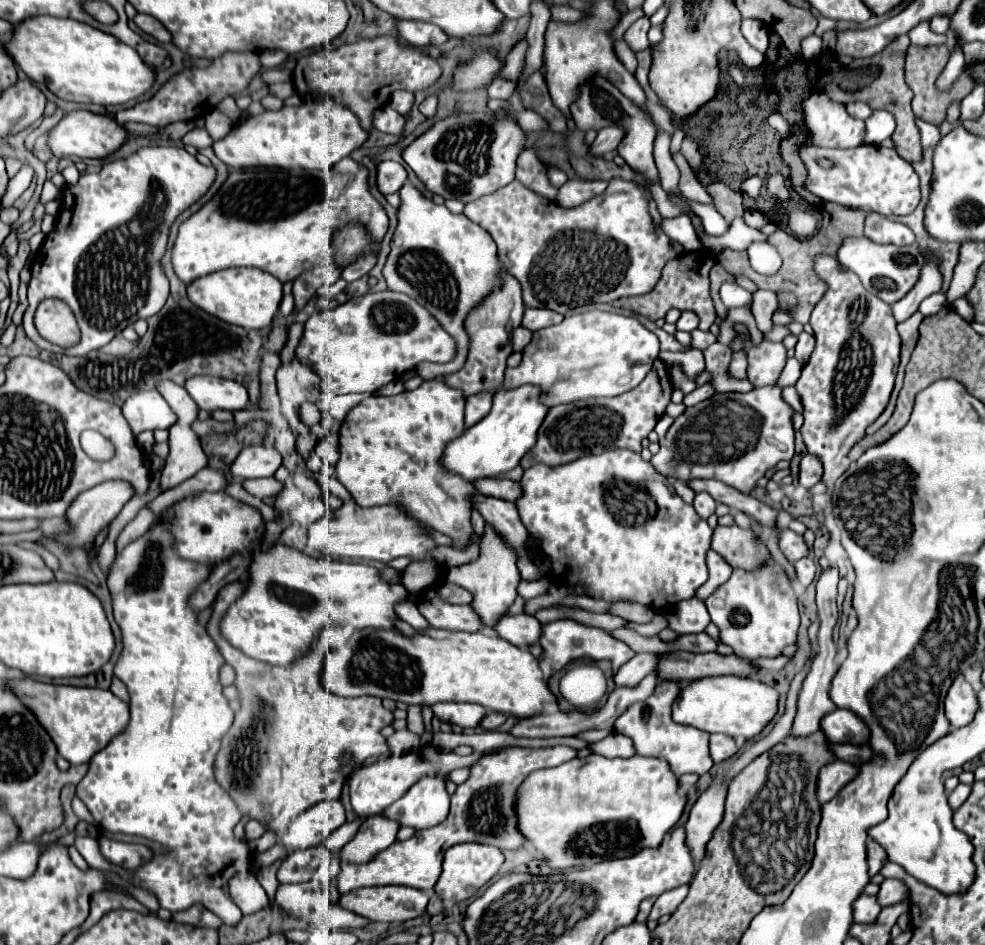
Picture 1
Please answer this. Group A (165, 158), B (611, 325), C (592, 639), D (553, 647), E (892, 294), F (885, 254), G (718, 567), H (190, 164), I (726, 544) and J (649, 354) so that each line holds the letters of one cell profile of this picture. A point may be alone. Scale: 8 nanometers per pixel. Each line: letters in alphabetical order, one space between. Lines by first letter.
A H
B J
C D
E F
G
I

